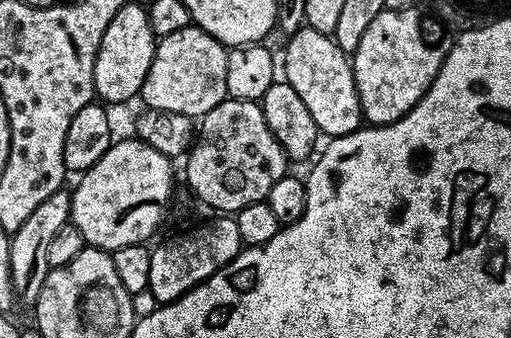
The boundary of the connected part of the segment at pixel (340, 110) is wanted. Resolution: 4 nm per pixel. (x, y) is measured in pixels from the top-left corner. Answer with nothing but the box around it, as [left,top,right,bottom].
[282,26,361,138]

